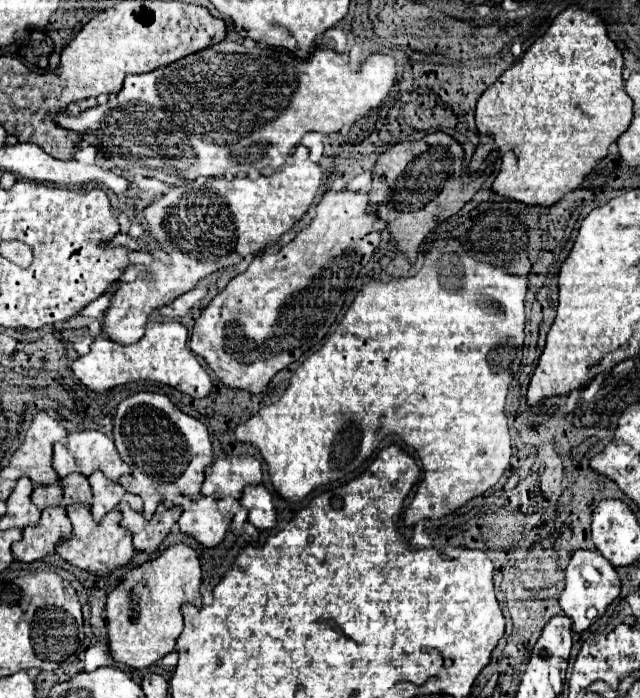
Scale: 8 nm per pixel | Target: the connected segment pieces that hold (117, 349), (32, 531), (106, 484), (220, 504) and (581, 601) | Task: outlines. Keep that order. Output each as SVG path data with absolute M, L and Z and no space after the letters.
M148 320L146 334L136 344L118 344L100 332L90 344L86 356L78 356L72 364L76 378L94 392L106 392L114 386L136 382L136 380L156 380L168 384L192 398L204 398L212 390L212 378L202 368L194 352L188 348L188 330L176 320Z
M52 506L52 508L44 508L44 510L42 510L42 516L40 516L40 522L38 522L38 524L26 526L22 532L24 532L24 536L22 536L22 540L18 540L16 544L12 544L12 552L14 552L16 560L34 562L34 560L44 558L46 554L52 554L52 552L56 550L56 544L58 544L64 536L70 536L72 526L70 526L70 520L68 520L68 516L66 516L66 510L64 510L62 506Z
M92 472L88 476L90 488L92 488L92 516L94 520L100 520L106 512L116 508L120 500L126 500L134 510L142 510L142 498L138 494L128 492L120 482L108 480L102 472Z
M184 496L182 508L184 512L178 520L178 528L192 534L206 548L214 548L224 540L234 510L240 510L242 514L246 510L236 498L220 500L214 496Z
M574 550L570 564L566 568L566 586L560 592L560 608L566 616L572 618L572 630L574 632L582 632L590 626L588 618L586 618L586 610L588 608L596 608L598 614L604 614L604 610L608 608L608 604L620 594L620 578L614 570L614 566L598 552L598 550Z

